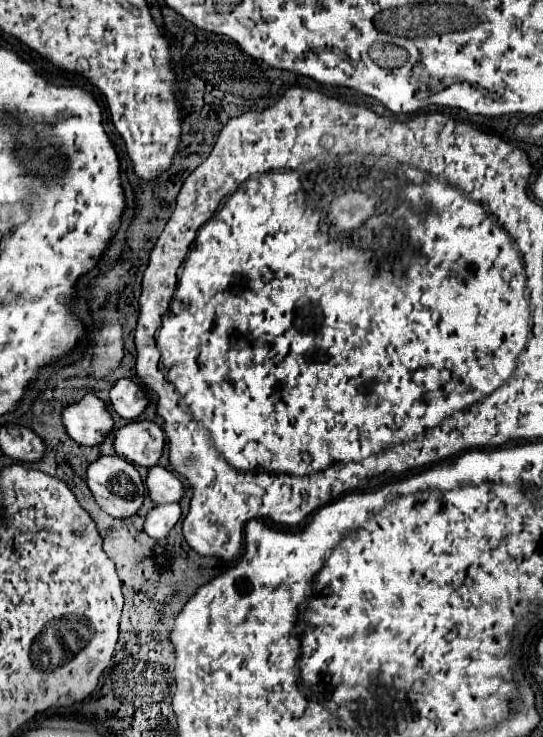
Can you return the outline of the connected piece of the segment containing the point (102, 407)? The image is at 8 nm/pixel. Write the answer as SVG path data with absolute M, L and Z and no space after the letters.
M88 393L82 401L66 407L62 419L68 435L76 443L88 447L100 445L104 437L114 429L114 421L106 409L106 403L94 393Z

